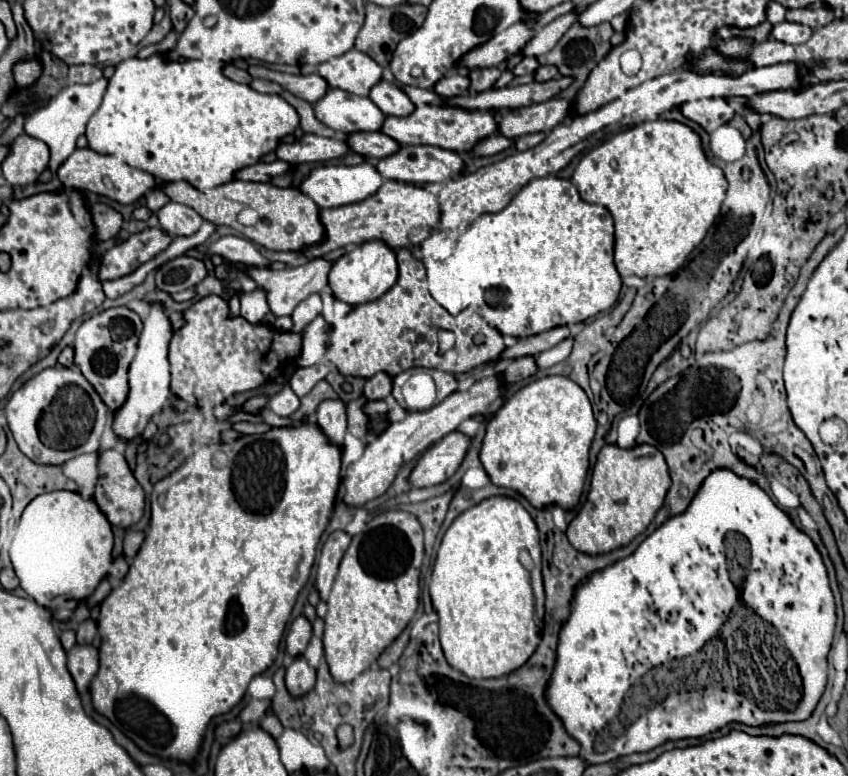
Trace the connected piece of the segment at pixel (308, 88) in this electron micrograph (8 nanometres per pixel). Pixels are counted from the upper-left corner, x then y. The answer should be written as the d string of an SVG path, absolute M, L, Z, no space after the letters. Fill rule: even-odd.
M251 65L247 71L249 71L251 77L261 77L261 79L279 83L285 91L291 91L293 95L297 95L301 99L307 99L309 103L317 103L329 89L327 81L319 73L291 75L291 73L271 71L271 69L263 67L263 65Z

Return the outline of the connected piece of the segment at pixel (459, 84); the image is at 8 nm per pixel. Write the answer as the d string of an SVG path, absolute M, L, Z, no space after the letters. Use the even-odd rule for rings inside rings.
M453 73L453 75L445 75L437 85L435 85L435 93L449 99L449 97L459 97L465 95L469 91L469 77Z

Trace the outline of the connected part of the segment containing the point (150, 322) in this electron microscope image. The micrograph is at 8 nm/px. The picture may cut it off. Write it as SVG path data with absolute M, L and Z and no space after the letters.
M153 303L147 319L143 321L139 347L137 347L135 359L129 367L129 395L127 395L127 401L113 413L113 431L123 441L131 441L131 439L139 437L143 433L145 425L149 423L149 419L155 413L159 413L171 397L171 391L169 391L169 361L167 361L167 347L169 347L171 335L173 335L173 329L171 329L171 323L167 319L165 309L159 303Z

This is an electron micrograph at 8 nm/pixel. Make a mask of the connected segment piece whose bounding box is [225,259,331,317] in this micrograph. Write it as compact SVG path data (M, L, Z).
M313 259L309 261L307 265L301 265L301 267L287 267L287 269L281 269L281 271L275 271L275 269L261 269L261 267L249 267L249 265L243 265L243 263L231 263L231 261L225 261L225 265L229 269L239 269L243 273L247 273L259 287L265 289L265 295L267 295L267 303L269 303L269 309L275 317L283 317L283 315L291 315L293 309L303 301L307 299L309 295L313 293L321 293L321 289L327 287L327 275L329 275L329 269L331 269L331 263L325 261L325 259Z

